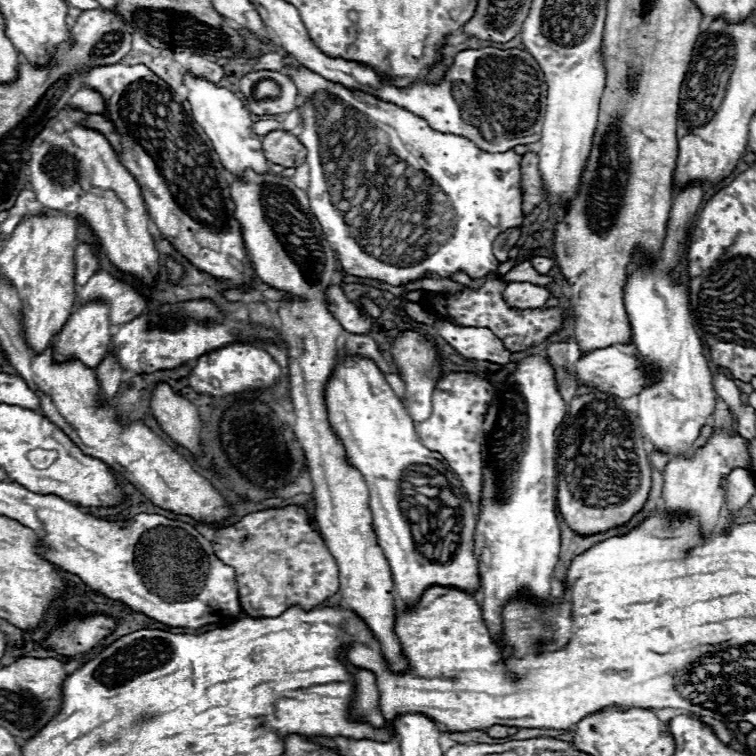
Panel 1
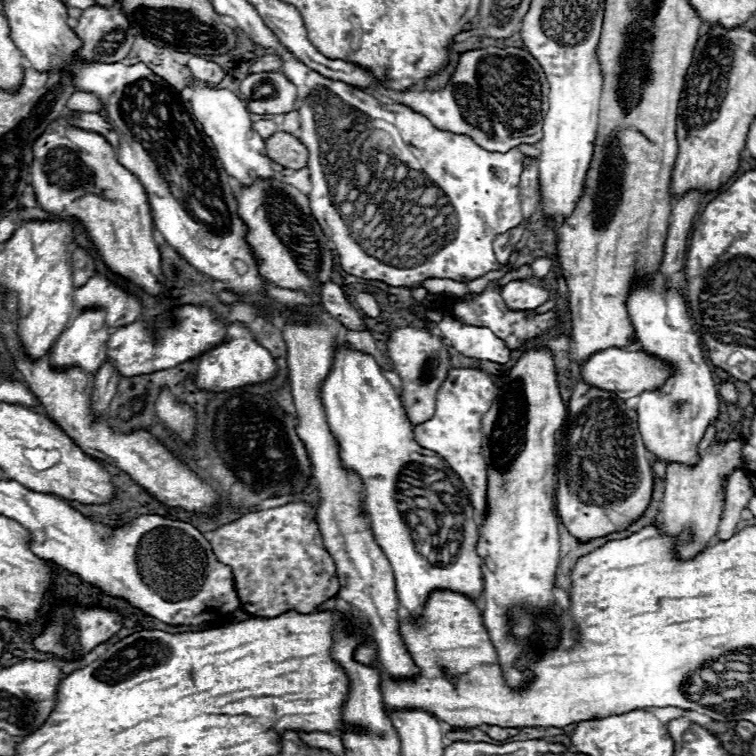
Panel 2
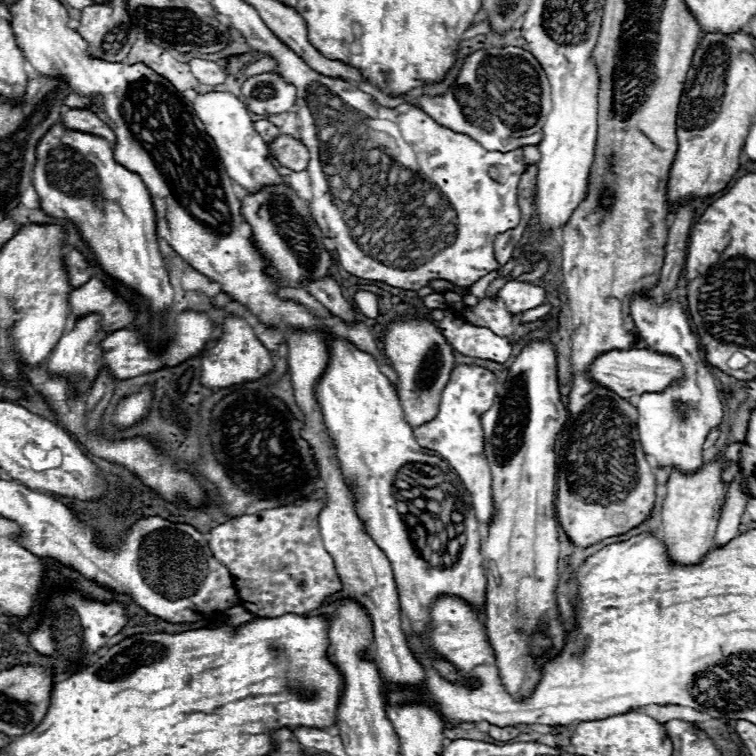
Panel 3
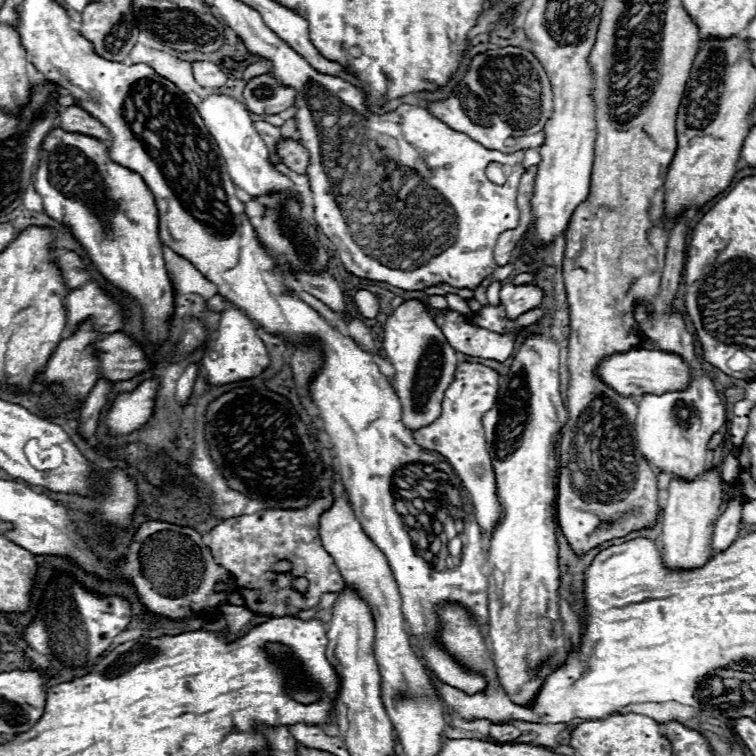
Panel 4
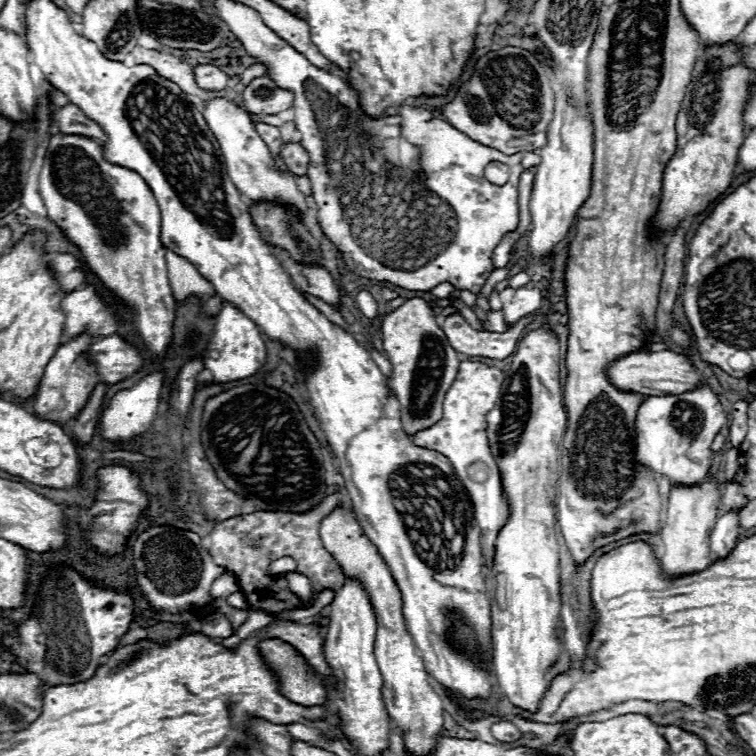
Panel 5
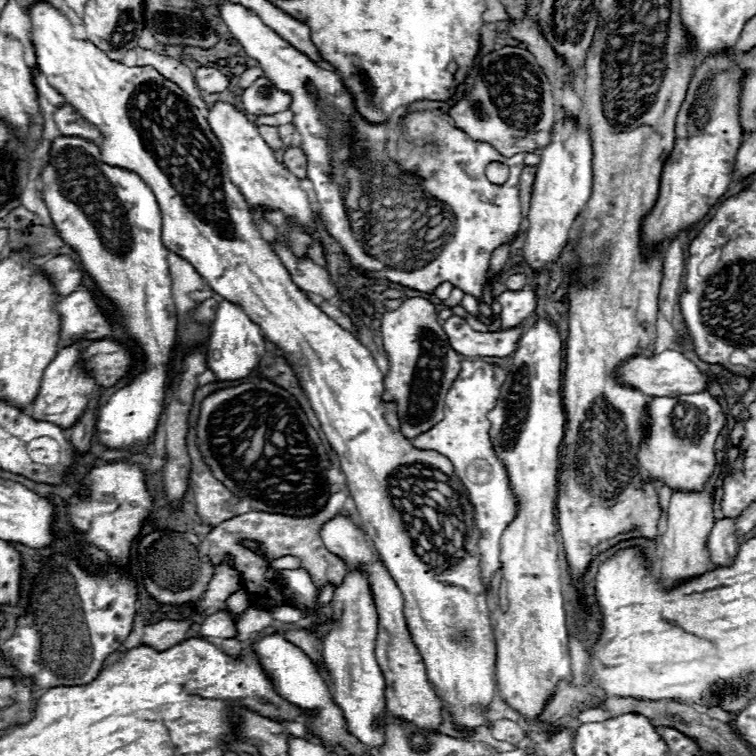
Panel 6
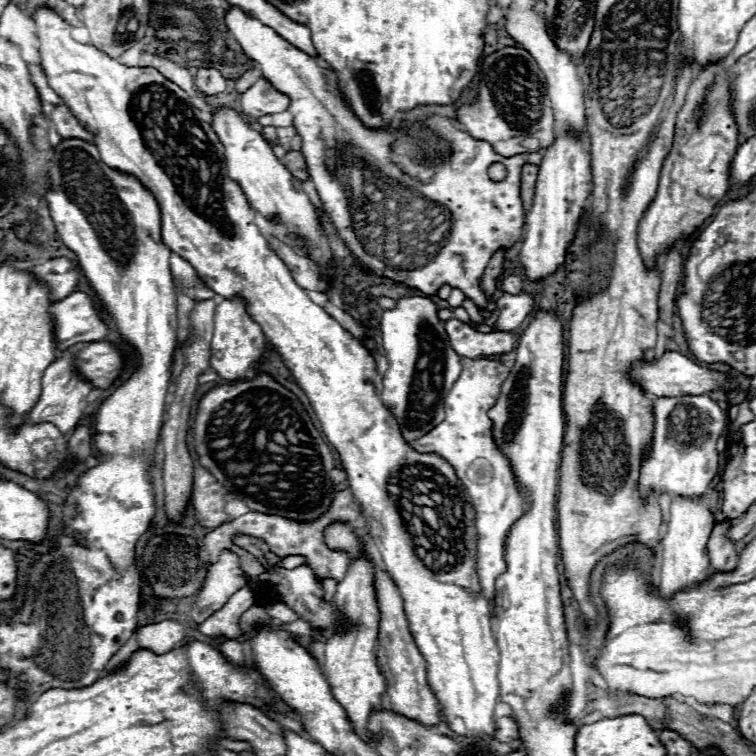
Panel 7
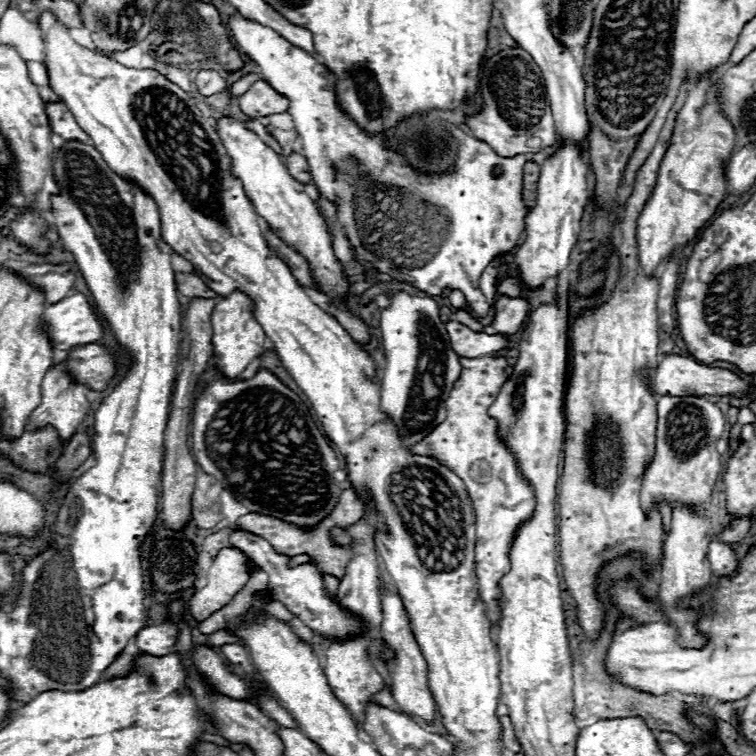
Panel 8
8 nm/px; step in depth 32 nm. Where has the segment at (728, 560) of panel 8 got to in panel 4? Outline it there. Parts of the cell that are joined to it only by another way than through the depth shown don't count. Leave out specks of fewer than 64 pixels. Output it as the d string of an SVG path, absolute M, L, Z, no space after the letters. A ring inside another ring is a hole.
M736 498L726 502L726 508L716 522L716 530L712 536L712 550L724 550L732 544L734 538L738 538L742 506L744 506L744 502L736 500Z

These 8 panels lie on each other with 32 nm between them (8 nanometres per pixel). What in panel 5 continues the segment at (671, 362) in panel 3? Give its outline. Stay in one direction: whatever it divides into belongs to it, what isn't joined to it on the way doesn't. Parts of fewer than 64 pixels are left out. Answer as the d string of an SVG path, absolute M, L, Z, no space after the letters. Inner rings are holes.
M672 350L632 352L632 354L626 354L626 356L620 356L606 370L606 378L610 380L610 384L618 386L618 390L622 390L622 392L650 394L650 396L682 394L686 390L692 390L694 384L700 380L694 366L682 354L672 352Z

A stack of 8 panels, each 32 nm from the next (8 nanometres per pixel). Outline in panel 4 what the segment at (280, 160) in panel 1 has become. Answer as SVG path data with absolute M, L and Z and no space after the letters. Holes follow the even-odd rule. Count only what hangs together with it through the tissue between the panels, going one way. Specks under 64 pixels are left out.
M284 138L282 146L276 148L278 150L278 156L282 158L282 164L288 166L290 170L302 174L306 172L306 166L308 166L308 150L296 142L296 140L290 140L290 138Z

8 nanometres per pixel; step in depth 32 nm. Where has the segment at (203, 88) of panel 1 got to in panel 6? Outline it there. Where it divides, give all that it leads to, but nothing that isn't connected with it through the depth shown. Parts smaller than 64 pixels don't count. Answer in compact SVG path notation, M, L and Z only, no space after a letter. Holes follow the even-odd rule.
M214 102L208 110L208 124L214 130L218 142L222 144L222 156L226 158L226 170L230 180L242 190L244 198L250 206L266 206L280 208L292 222L300 226L308 226L310 220L310 204L306 192L300 190L298 178L292 176L282 164L276 162L274 152L258 134L254 122L246 116L246 112L238 110L228 102Z

